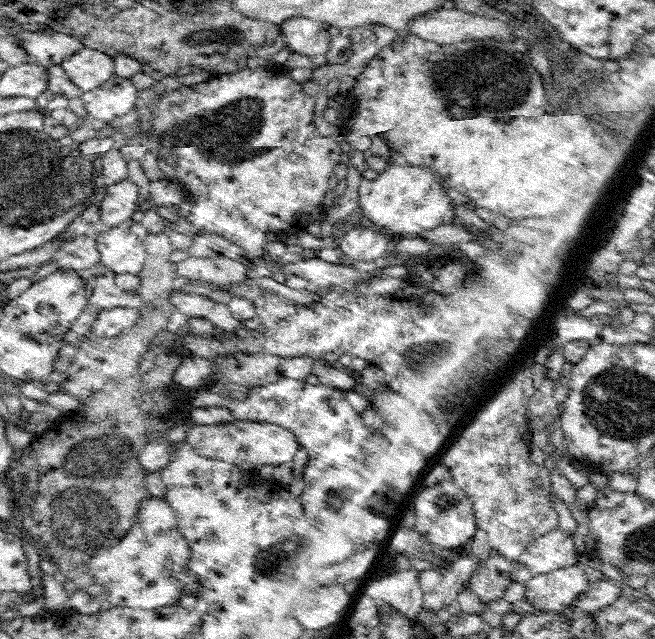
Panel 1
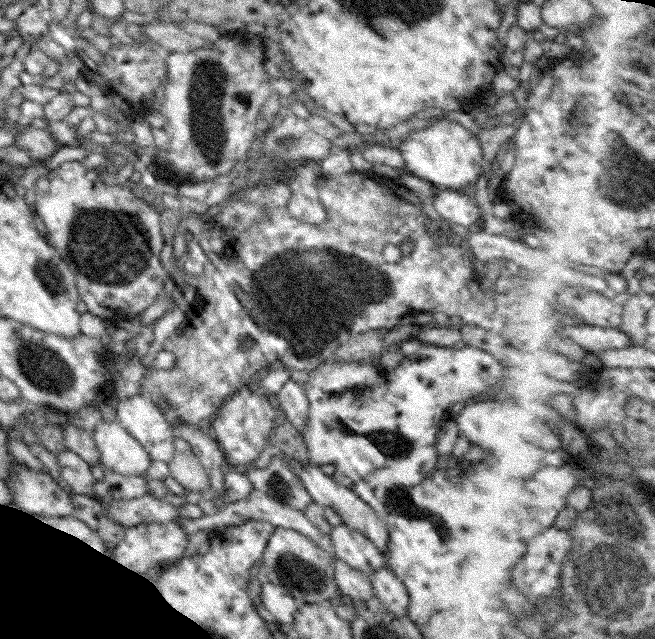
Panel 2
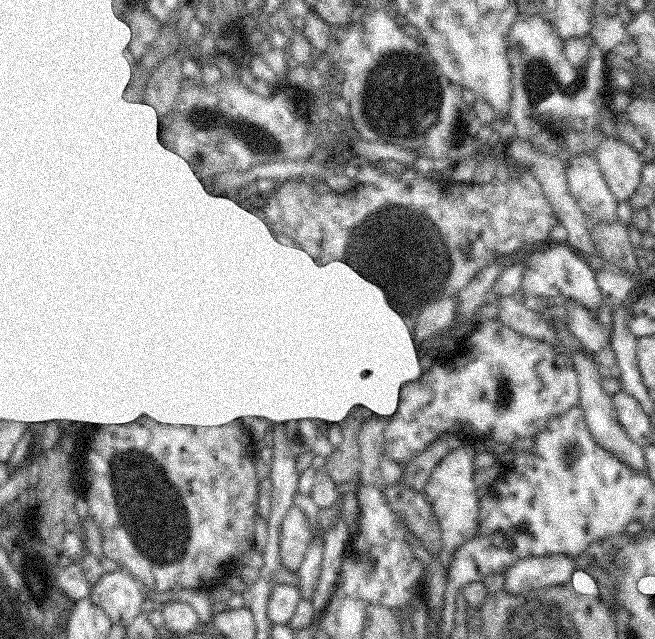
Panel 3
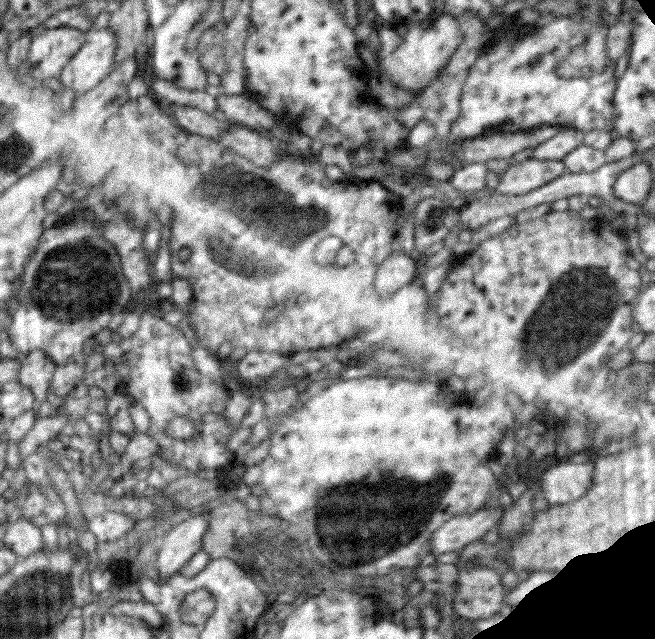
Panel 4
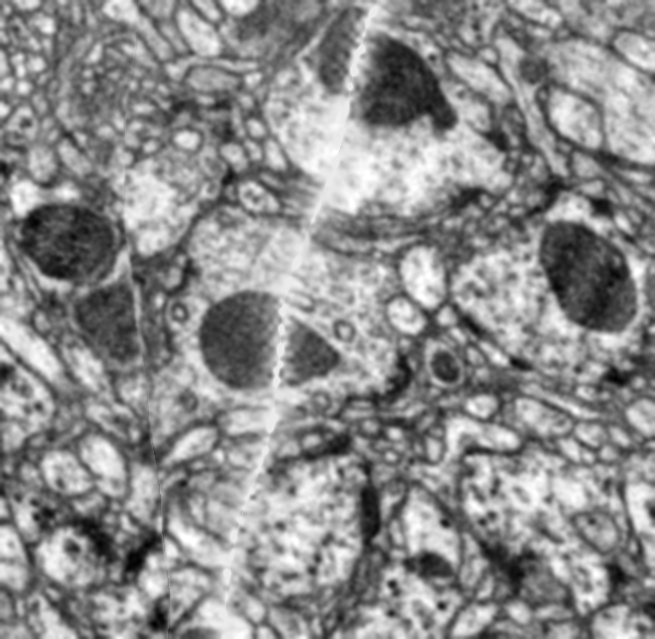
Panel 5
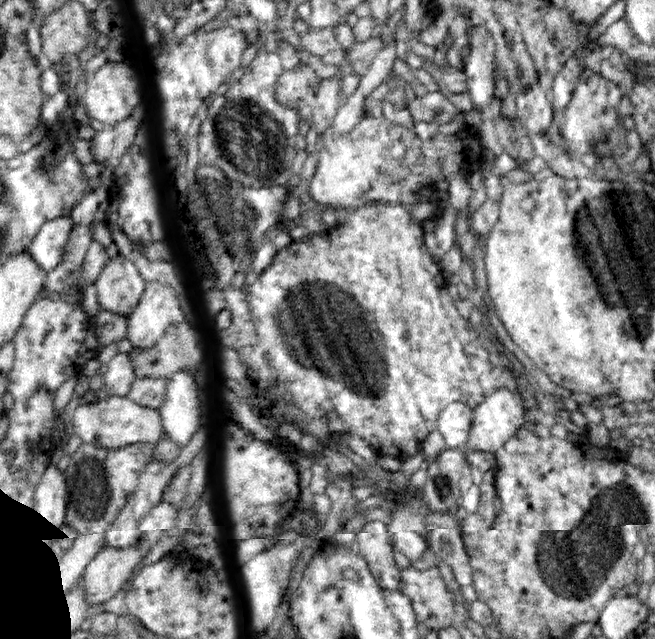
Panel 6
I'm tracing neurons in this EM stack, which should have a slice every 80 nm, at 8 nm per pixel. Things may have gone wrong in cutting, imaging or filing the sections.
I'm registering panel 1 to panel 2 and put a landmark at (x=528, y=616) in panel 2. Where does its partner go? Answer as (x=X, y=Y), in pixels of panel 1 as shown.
(x=146, y=585)

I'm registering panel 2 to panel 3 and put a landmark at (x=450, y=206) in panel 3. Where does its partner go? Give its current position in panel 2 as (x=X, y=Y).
(x=220, y=309)

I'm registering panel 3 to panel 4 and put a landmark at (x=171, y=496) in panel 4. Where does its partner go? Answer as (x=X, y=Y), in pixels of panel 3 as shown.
(x=166, y=82)

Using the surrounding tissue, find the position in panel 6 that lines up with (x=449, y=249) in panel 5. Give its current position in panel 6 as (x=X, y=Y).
(x=540, y=413)

